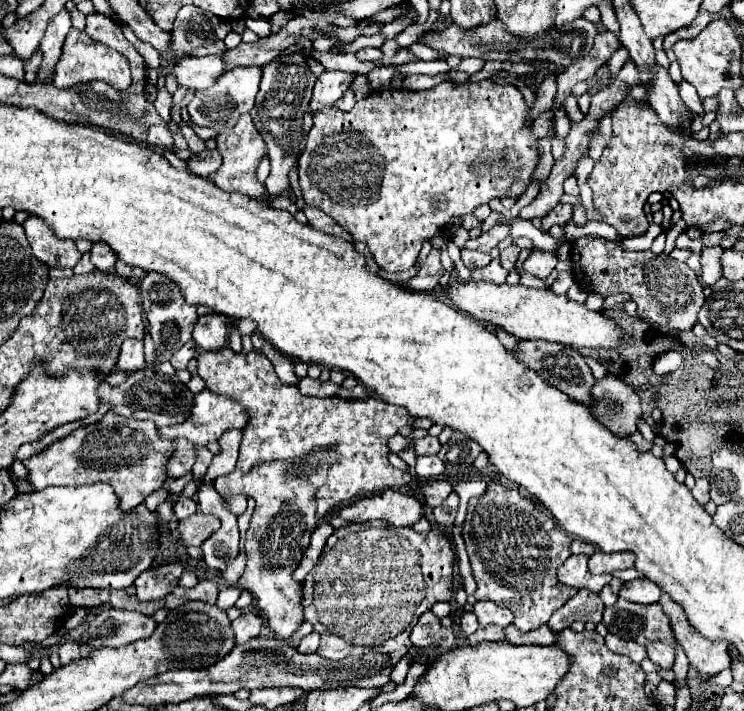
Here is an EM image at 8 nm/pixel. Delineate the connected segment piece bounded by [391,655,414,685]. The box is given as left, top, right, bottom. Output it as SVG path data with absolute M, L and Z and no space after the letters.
M404 656L393 668L393 672L391 673L391 681L395 682L397 685L402 684L405 681L407 673L413 663L414 656Z

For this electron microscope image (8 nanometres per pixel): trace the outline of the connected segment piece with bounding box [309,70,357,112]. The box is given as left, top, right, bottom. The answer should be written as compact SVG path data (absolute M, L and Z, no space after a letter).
M325 70L321 76L317 76L317 82L313 86L313 98L311 98L311 110L317 112L321 108L333 106L343 92L351 86L357 72L343 72L343 70Z

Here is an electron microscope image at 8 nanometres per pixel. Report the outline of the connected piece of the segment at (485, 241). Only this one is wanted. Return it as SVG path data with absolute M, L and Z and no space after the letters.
M496 224L491 230L483 232L477 240L473 240L471 248L473 250L481 250L481 252L489 252L489 250L497 248L497 244L503 238L507 238L509 232L511 232L511 224Z

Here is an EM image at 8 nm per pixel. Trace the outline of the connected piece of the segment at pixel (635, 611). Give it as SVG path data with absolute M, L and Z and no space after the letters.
M619 598L613 606L607 606L603 612L603 624L611 634L617 634L623 640L635 640L639 644L661 642L663 632L671 632L669 618L663 614L659 604L633 604Z

